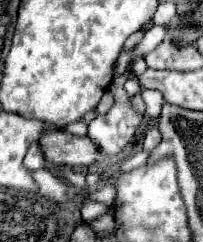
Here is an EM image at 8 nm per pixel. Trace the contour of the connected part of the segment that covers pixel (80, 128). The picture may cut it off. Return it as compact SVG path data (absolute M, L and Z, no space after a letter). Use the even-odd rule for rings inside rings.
M88 111L82 119L78 119L78 121L70 123L70 125L66 127L66 131L72 133L72 135L76 135L76 137L84 137L84 135L86 135L86 131L88 131L90 121L92 121L94 117L98 117L98 113L96 113L96 111Z

